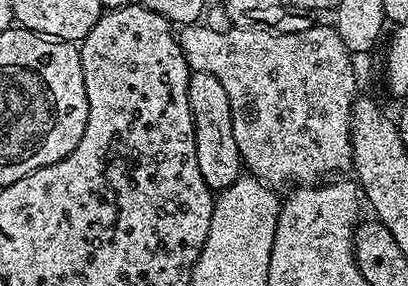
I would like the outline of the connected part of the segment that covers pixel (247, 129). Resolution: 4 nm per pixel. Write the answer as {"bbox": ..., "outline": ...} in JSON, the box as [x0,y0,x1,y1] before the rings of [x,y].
{"bbox":[179,25,359,189],"outline":[[[185,25],[180,28],[179,38],[185,60],[189,63],[190,72],[211,73],[211,77],[215,77],[215,81],[219,81],[219,85],[223,85],[223,89],[227,89],[227,101],[231,104],[231,129],[235,129],[235,145],[239,145],[244,170],[253,178],[269,184],[274,189],[282,189],[281,187],[289,189],[294,185],[317,185],[330,177],[340,176],[352,168],[353,102],[359,97],[357,71],[353,68],[354,56],[350,54],[346,45],[343,45],[343,40],[339,37],[336,26],[321,27],[321,25],[315,25],[311,29],[303,29],[295,33],[279,33],[278,31],[268,31],[266,27],[234,25],[231,29],[220,31],[219,29],[207,29],[204,25]]]}

